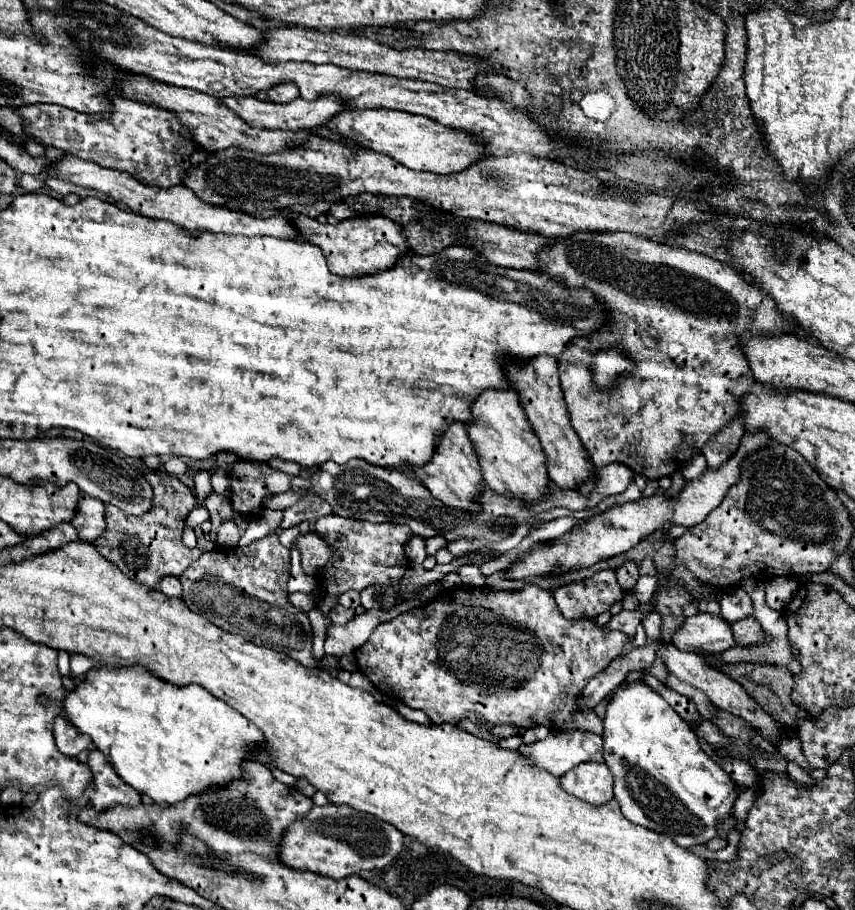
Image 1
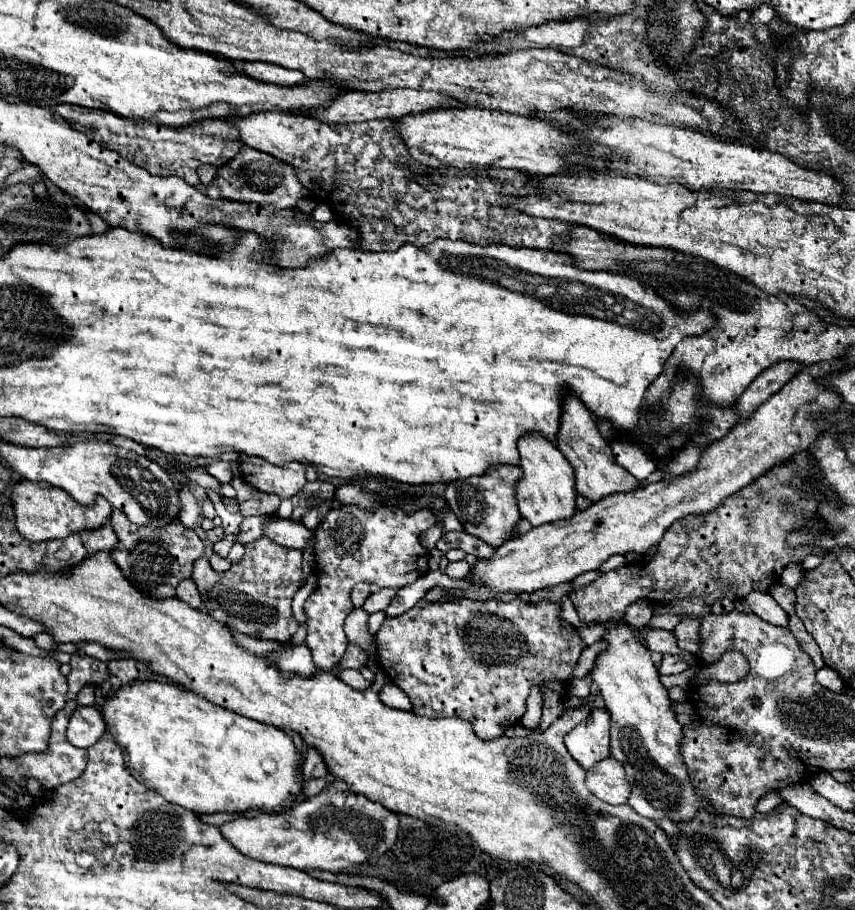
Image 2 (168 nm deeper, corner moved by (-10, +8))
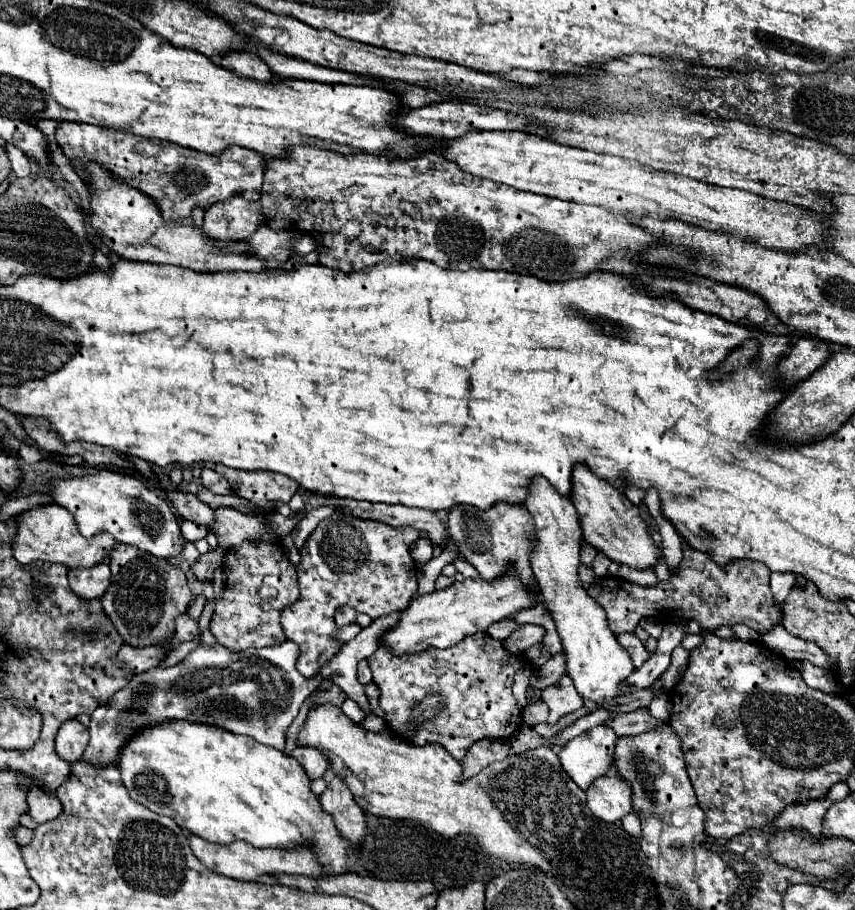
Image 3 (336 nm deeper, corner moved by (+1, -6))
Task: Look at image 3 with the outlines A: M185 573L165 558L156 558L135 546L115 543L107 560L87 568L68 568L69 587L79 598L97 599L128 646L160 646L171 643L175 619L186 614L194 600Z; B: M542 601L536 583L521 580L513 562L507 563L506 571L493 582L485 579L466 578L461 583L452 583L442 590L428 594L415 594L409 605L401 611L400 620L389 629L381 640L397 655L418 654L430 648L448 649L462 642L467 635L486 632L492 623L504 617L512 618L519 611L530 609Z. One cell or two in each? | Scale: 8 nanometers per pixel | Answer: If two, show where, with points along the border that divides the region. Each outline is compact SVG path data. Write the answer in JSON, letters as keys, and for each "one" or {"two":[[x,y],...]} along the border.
{"A":{"two":[[107,560],[110,571],[109,583],[99,597],[100,599]]},"B":"one"}

